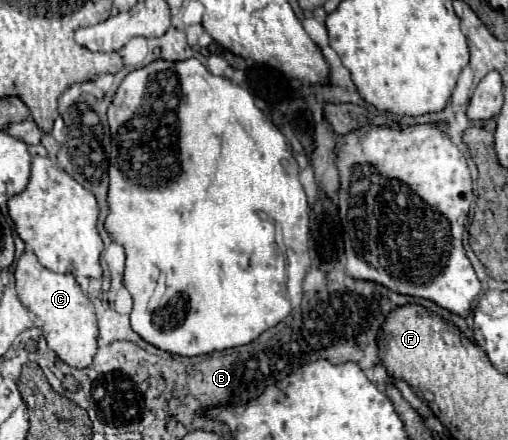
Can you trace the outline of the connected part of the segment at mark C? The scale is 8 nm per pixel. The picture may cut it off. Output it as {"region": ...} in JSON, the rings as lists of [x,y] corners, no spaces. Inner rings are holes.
{"region":[[[26,251],[16,261],[16,293],[24,307],[36,315],[36,323],[42,327],[48,347],[70,367],[84,369],[92,363],[98,339],[98,321],[92,301],[82,293],[72,275],[54,273],[42,267],[32,251]]]}

